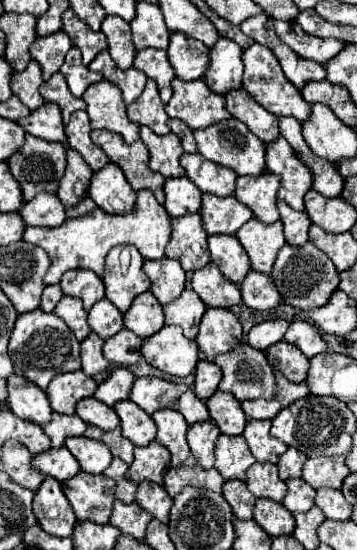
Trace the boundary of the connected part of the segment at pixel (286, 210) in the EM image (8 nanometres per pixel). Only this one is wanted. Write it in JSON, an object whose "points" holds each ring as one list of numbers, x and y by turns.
{"points":[[277,201,277,209,281,213,281,223,285,227,285,239,289,245,295,247,303,247,309,241,309,227,311,227,311,219,305,211,295,211,291,209,287,203]]}

